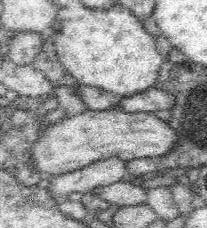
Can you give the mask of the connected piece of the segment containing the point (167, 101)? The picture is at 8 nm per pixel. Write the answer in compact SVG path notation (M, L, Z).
M152 87L141 93L120 97L117 101L127 113L155 113L155 111L170 110L174 106L175 96L169 92Z

